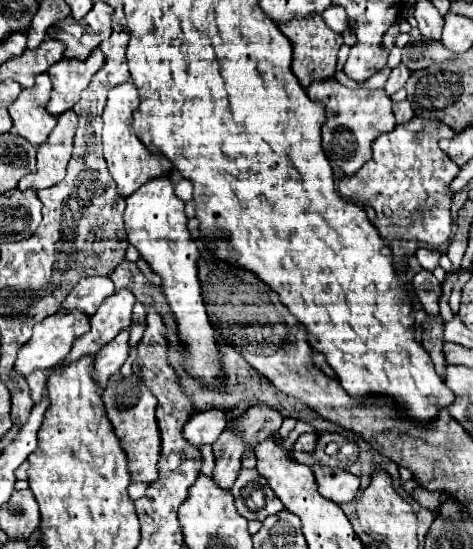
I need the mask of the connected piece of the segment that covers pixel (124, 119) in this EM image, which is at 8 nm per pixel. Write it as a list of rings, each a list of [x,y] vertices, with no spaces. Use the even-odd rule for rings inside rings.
[[[124,82],[122,86],[114,86],[110,90],[108,104],[106,104],[104,114],[102,114],[102,120],[104,120],[104,130],[102,130],[104,158],[108,162],[108,170],[110,170],[114,182],[118,186],[118,194],[122,194],[124,198],[128,194],[132,194],[134,190],[138,190],[138,186],[142,186],[150,178],[158,178],[158,176],[172,170],[172,162],[168,158],[164,158],[162,154],[154,154],[154,152],[146,150],[146,146],[134,134],[132,112],[138,108],[138,104],[140,104],[140,96],[138,96],[136,86],[132,82]]]

